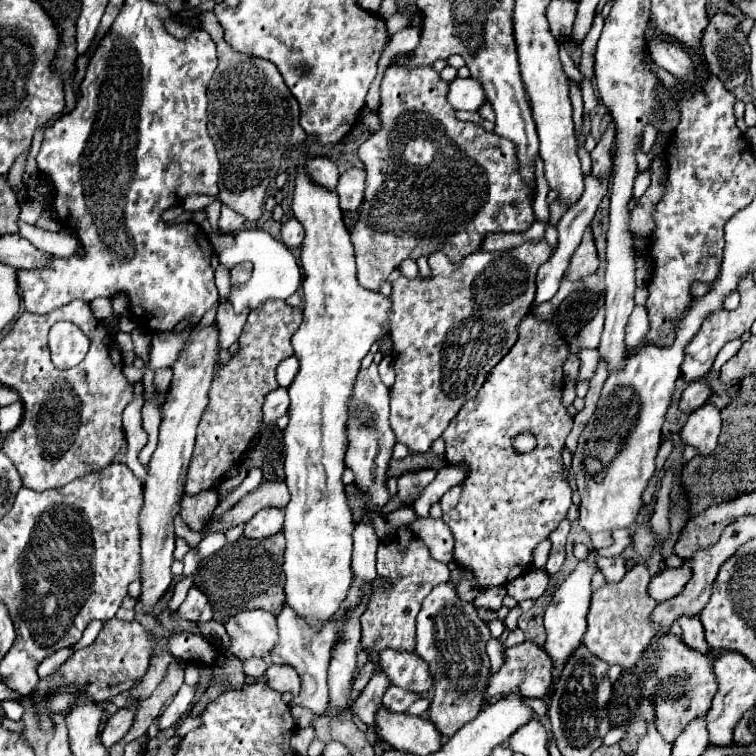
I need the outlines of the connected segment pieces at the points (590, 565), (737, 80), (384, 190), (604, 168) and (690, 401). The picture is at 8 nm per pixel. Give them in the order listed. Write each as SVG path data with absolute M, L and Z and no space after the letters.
M588 550L588 556L578 562L574 572L554 590L552 602L544 614L544 628L546 628L546 644L544 650L552 658L556 670L564 666L568 660L570 652L582 642L582 636L586 632L586 614L590 608L590 598L592 598L592 576L598 572L598 554L596 550Z
M718 10L718 12L710 18L710 22L708 22L708 26L706 26L704 34L702 34L702 40L700 40L700 44L702 44L702 54L704 54L704 58L706 58L708 70L710 70L714 76L718 76L728 90L734 90L736 86L744 84L744 80L748 78L750 44L748 44L748 36L746 36L744 32L740 32L738 26L740 26L738 16L726 14L726 12Z
M392 62L388 66L386 74L384 74L384 80L382 80L382 96L380 96L378 116L380 116L382 128L378 132L370 134L370 138L358 150L358 156L364 162L364 168L366 168L364 202L360 206L360 218L358 218L358 222L356 222L354 230L352 230L352 244L354 244L354 252L356 252L356 266L358 266L358 282L360 282L360 286L378 292L380 284L390 276L390 272L404 258L414 258L416 260L420 254L430 256L432 252L444 252L446 256L450 256L450 260L460 262L464 256L468 256L468 254L478 250L482 238L488 232L522 232L522 230L532 226L532 222L534 222L532 204L530 204L530 198L528 198L526 184L516 174L516 148L514 148L514 144L510 140L506 140L506 138L496 136L494 132L486 132L480 124L458 120L454 108L446 102L446 82L444 82L444 96L442 96L442 78L440 78L438 72L434 72L432 66L410 68L410 66Z
M608 124L608 130L604 132L602 140L596 144L592 150L592 174L598 176L600 180L608 178L612 172L612 158L610 158L610 148L614 144L614 124Z
M692 382L686 386L686 390L682 392L682 398L678 402L678 408L682 412L690 412L700 408L712 394L712 388L708 382Z

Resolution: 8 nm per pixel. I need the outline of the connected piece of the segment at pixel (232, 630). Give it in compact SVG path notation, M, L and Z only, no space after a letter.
M244 610L224 622L238 658L264 658L278 640L276 618L266 610Z

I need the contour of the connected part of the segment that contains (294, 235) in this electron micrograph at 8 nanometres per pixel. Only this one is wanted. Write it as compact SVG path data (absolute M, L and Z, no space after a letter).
M290 218L286 224L280 228L280 242L286 244L288 248L298 248L304 240L304 230L302 224L296 218Z

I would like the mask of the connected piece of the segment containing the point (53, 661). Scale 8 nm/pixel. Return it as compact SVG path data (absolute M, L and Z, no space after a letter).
M62 648L62 650L54 652L52 656L48 656L48 660L42 662L42 666L38 666L38 676L46 678L46 676L54 674L70 658L70 654L72 654L72 648Z

